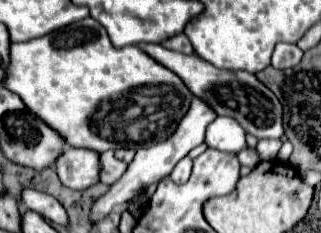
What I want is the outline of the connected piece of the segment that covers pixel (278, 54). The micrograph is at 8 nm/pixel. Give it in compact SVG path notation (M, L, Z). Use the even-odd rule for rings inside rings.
M278 42L272 54L272 66L278 70L286 70L292 68L300 62L304 52L298 48L296 44L288 44L288 42Z

